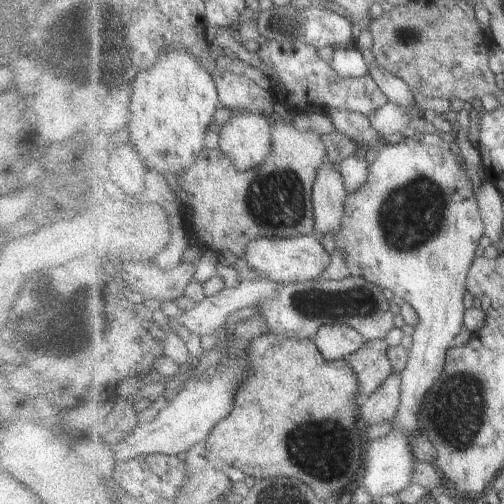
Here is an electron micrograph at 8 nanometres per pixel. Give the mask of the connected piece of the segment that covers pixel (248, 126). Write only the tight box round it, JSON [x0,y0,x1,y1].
[220,111,274,172]

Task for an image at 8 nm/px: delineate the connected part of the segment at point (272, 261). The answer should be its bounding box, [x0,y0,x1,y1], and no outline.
[245,234,334,282]

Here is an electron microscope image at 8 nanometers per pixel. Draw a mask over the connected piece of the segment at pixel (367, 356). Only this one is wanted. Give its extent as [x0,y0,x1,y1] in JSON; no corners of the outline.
[347,339,394,404]

